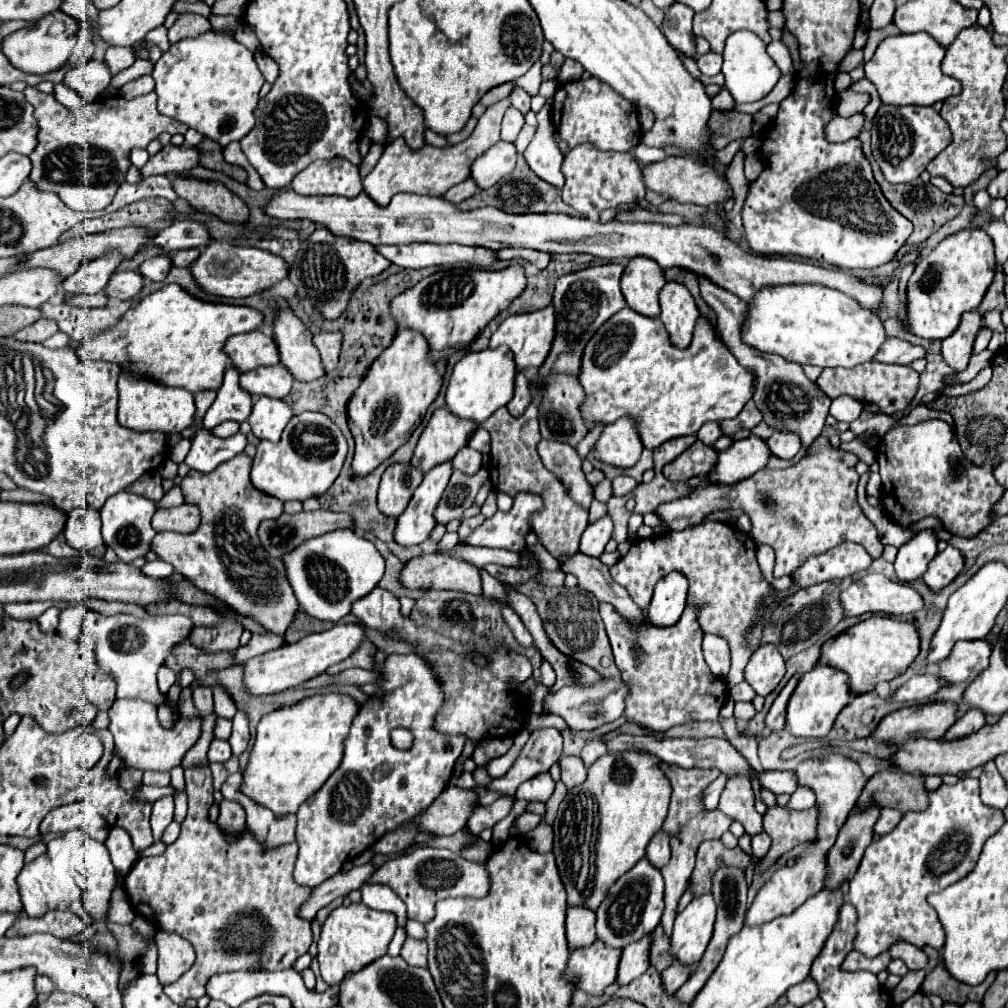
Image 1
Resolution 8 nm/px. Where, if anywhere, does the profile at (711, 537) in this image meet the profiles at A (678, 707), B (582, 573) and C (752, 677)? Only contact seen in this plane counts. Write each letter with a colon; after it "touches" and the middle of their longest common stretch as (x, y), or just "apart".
A: touches (697, 616)
B: touches (626, 590)
C: touches (746, 665)

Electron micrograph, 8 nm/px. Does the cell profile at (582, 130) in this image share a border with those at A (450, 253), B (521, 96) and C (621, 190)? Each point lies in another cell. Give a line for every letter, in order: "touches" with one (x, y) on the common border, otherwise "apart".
A: apart
B: apart
C: touches (600, 149)

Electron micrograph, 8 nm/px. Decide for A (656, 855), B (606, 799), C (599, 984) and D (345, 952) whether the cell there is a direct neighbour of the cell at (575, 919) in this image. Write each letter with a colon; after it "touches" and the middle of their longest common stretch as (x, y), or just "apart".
A: apart
B: touches (583, 906)
C: touches (583, 946)
D: apart

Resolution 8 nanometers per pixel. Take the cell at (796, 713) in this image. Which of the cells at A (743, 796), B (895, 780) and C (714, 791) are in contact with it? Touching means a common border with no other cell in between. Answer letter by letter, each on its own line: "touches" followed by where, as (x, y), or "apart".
A: apart
B: apart
C: apart

